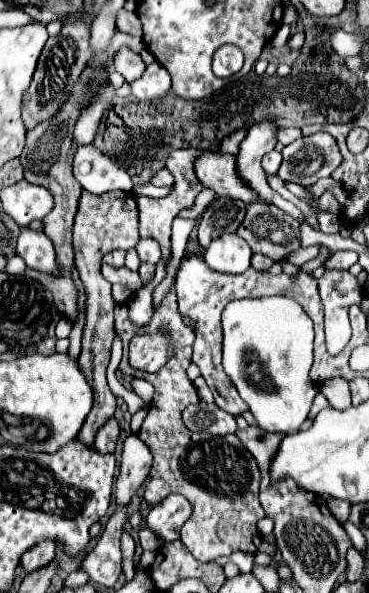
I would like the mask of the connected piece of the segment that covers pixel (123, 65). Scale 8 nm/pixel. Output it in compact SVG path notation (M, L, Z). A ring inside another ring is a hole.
M122 46L122 48L118 50L118 54L114 56L114 70L120 72L120 74L126 78L126 82L136 80L138 76L142 76L144 68L146 68L146 64L142 62L140 54L136 54L136 52L134 52L132 48L128 48L128 46Z

